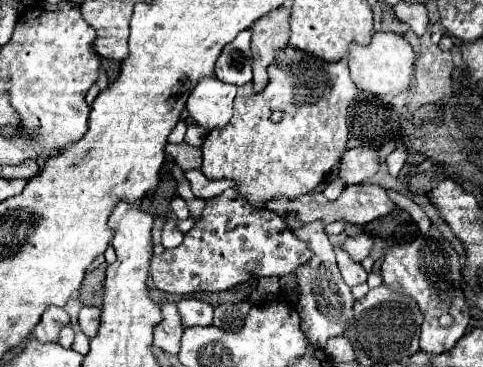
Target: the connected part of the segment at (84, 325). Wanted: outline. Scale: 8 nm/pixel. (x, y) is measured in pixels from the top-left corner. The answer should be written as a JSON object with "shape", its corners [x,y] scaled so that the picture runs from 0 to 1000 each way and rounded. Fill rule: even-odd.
{"shape":[[[172,837],[164,853],[164,886],[168,902],[180,918],[197,918],[201,896],[205,896],[205,864],[209,864],[209,842],[205,837]]]}

